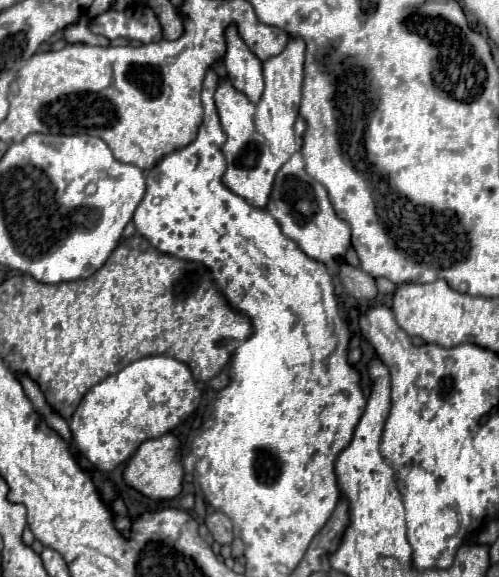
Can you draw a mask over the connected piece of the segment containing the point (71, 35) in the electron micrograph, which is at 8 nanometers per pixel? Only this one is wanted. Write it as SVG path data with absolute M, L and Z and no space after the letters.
M82 16L76 24L70 24L70 26L64 30L64 36L66 36L66 40L68 40L70 44L84 42L84 44L92 44L92 46L110 46L108 38L90 32L90 28L88 28L88 18L86 18L86 16Z

